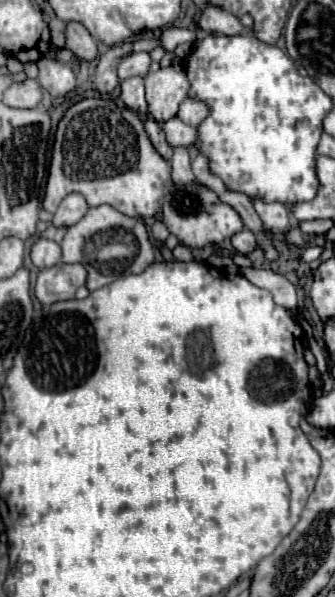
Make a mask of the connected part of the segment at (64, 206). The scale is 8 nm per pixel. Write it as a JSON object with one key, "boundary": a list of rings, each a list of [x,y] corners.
{"boundary":[[[70,193],[58,207],[58,211],[54,213],[54,219],[52,219],[52,225],[54,227],[70,227],[74,223],[78,223],[88,211],[88,205],[86,205],[86,199],[78,193]]]}

